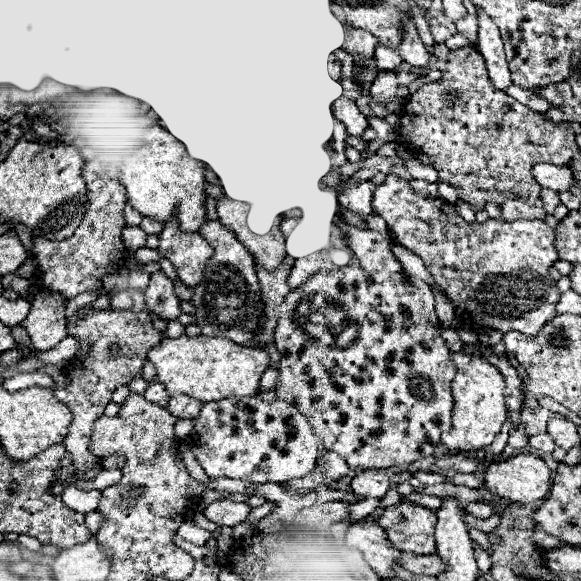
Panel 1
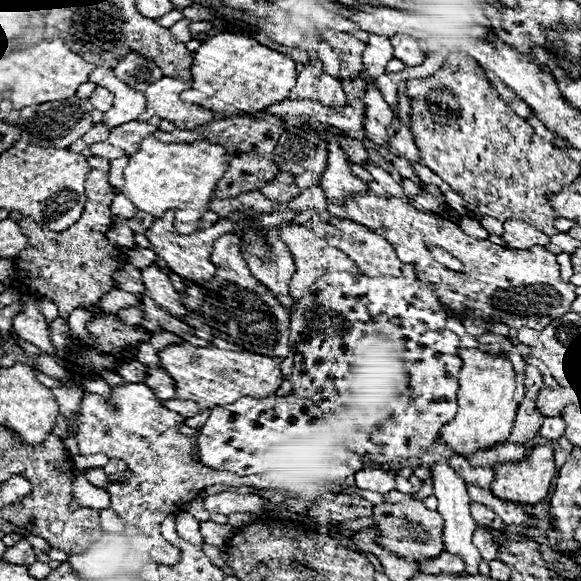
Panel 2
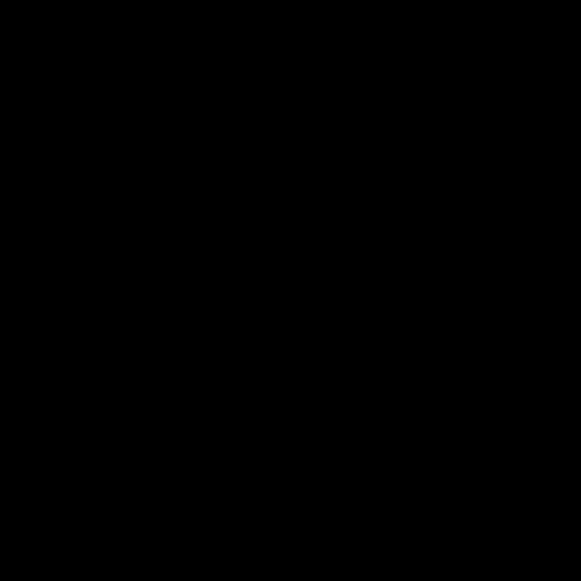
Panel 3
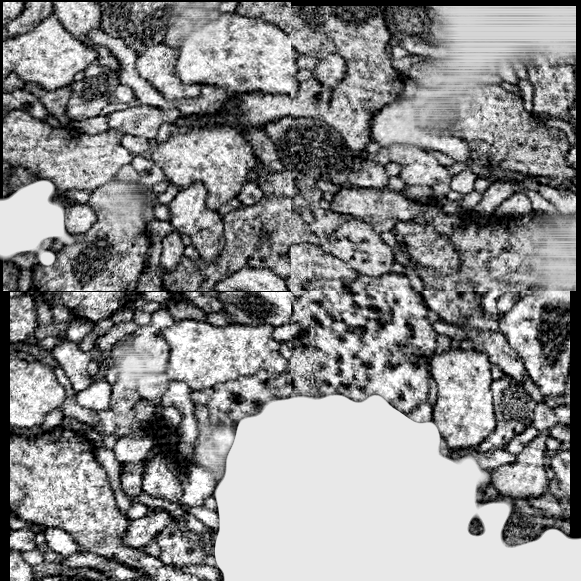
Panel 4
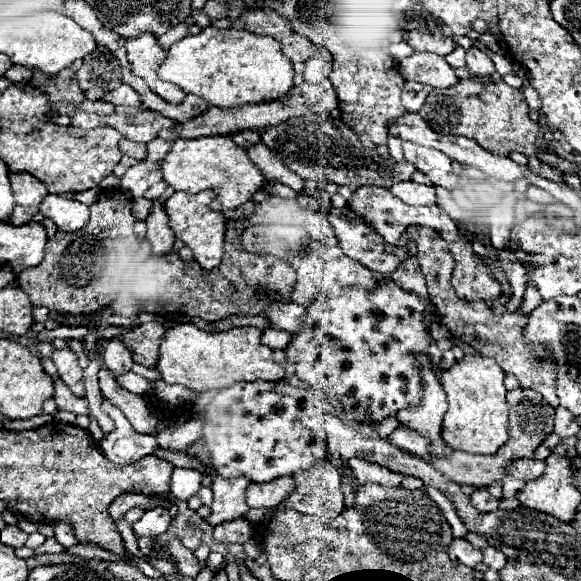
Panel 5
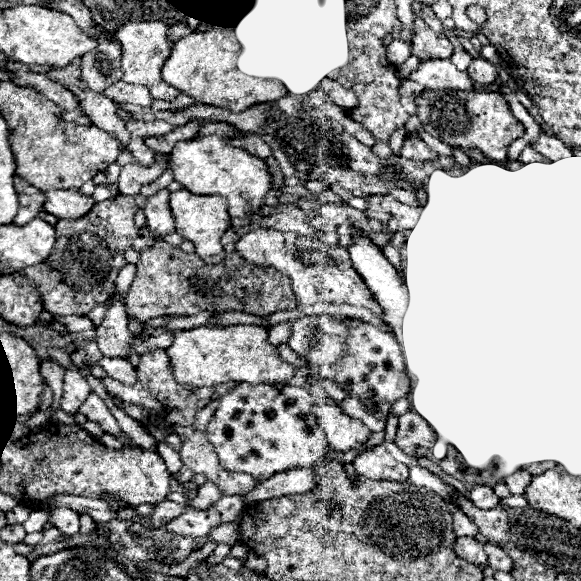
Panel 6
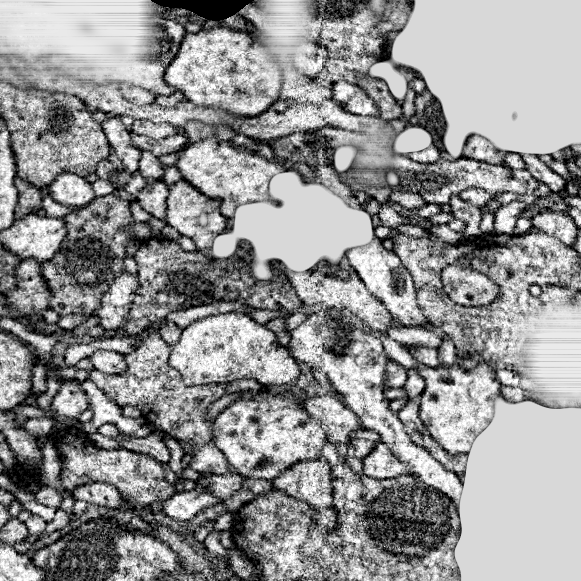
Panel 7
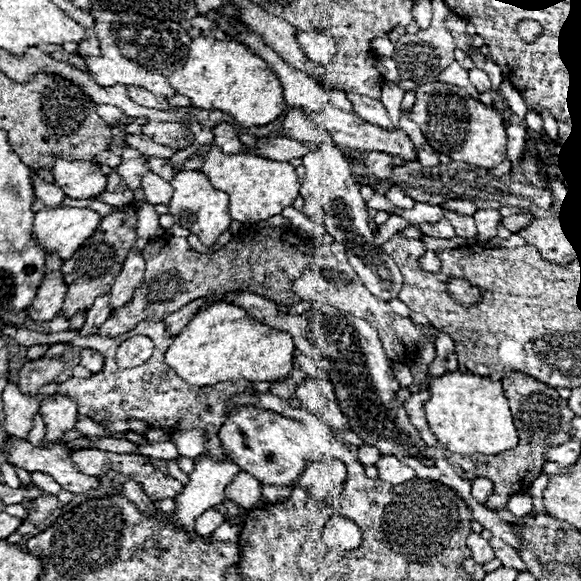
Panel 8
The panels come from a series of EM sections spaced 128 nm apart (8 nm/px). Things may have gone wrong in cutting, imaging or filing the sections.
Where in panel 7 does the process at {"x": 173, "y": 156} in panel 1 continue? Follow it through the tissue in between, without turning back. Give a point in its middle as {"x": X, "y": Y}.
{"x": 250, "y": 188}

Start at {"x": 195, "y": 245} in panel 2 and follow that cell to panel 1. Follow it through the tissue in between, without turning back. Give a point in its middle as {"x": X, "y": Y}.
{"x": 189, "y": 251}

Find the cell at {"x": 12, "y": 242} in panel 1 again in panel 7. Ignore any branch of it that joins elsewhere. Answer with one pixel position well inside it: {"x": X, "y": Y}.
{"x": 71, "y": 190}

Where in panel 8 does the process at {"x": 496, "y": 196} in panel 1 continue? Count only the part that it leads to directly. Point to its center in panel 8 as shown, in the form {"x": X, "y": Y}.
{"x": 453, "y": 122}

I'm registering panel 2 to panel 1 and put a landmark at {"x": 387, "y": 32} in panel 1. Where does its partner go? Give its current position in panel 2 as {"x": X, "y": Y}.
{"x": 374, "y": 22}

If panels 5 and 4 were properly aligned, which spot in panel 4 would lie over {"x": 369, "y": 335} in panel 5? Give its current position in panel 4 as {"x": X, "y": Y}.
{"x": 357, "y": 319}

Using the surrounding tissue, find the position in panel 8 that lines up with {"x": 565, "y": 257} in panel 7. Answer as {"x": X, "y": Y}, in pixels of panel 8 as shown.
{"x": 564, "y": 266}

